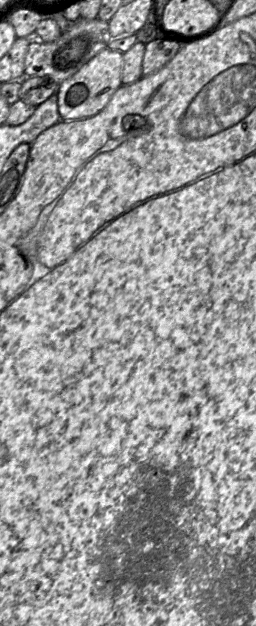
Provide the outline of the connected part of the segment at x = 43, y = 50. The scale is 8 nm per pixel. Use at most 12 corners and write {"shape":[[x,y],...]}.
{"shape":[[73,22],[51,43],[31,39],[24,77],[60,84],[111,39],[108,22]]}

